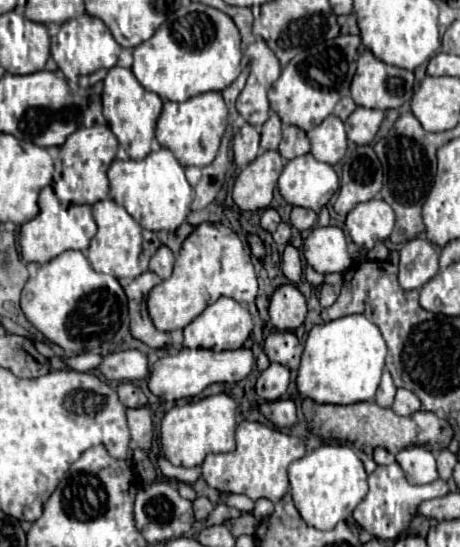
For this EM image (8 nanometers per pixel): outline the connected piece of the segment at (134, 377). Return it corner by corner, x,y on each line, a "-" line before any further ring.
128,349
128,351
116,351
104,357
102,365
98,371
106,379
116,379
116,381
138,381
148,377
148,357
142,351

